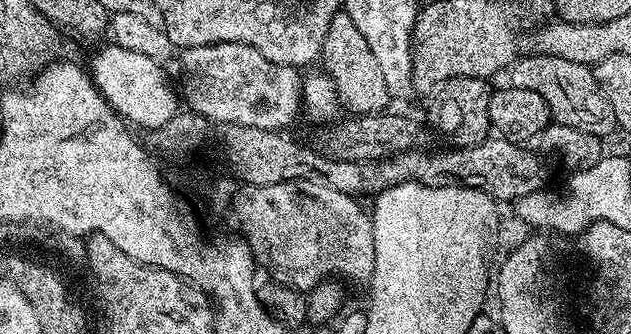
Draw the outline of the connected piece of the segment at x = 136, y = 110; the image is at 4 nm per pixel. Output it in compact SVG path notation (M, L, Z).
M114 44L97 51L89 65L92 82L119 116L143 130L163 127L179 112L178 93L173 92L163 72L164 67L139 52L130 52Z

